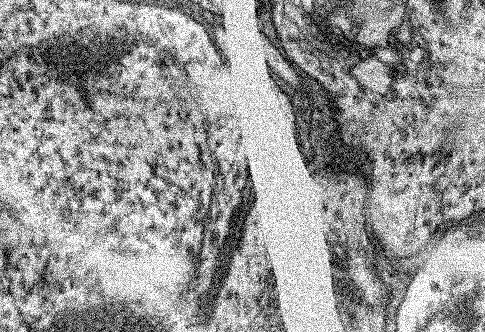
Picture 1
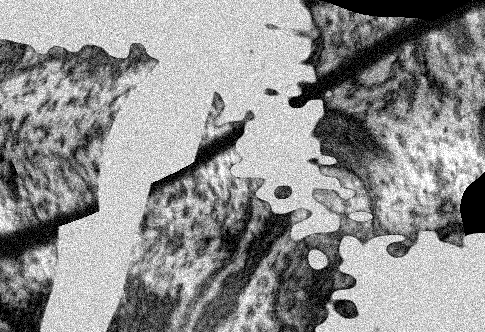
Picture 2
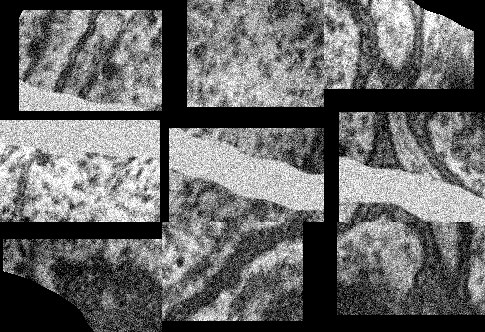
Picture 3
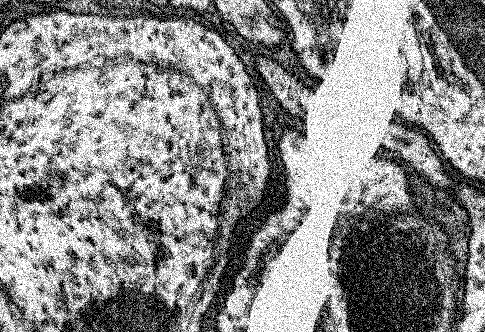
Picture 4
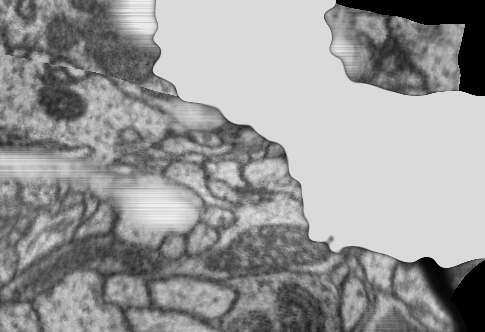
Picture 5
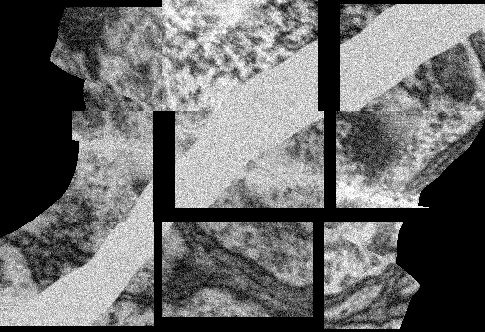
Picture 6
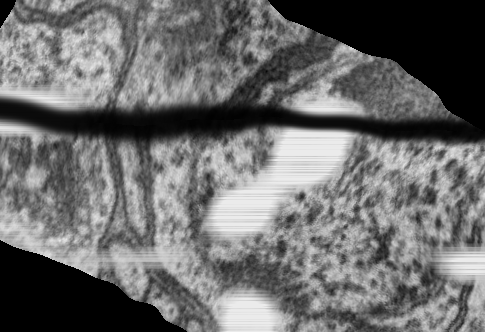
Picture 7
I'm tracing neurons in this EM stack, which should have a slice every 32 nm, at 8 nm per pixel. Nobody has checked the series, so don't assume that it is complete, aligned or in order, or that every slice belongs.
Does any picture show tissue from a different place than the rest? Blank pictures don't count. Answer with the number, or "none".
5

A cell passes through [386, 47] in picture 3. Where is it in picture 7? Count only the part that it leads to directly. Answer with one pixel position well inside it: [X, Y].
[130, 270]

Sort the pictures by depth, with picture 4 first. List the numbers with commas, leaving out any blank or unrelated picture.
4, 3, 2, 7, 1, 6

